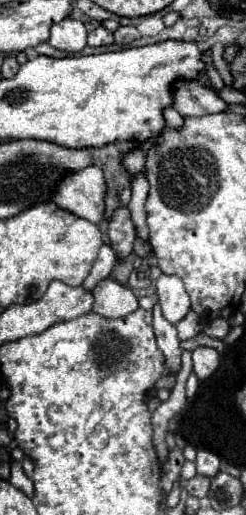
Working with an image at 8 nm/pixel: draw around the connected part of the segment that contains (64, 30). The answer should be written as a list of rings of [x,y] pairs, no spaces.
[[[67,17],[51,27],[49,45],[65,53],[79,53],[87,45],[87,29],[81,21]]]

